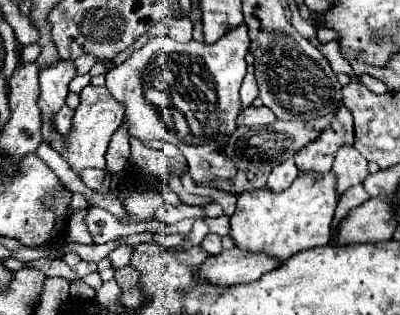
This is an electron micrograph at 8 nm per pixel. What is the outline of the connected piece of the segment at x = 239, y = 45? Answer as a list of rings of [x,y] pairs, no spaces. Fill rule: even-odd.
[[[242,23],[236,29],[228,31],[216,43],[178,43],[170,37],[162,37],[158,43],[158,109],[144,97],[142,85],[142,71],[148,67],[152,57],[150,45],[134,51],[122,65],[114,67],[106,73],[106,87],[113,97],[126,107],[124,121],[128,125],[130,139],[138,139],[142,143],[162,139],[174,143],[188,161],[190,175],[194,181],[202,181],[208,177],[234,177],[232,165],[226,163],[222,153],[216,153],[224,139],[234,133],[236,117],[240,111],[240,85],[246,75],[246,53],[250,47],[248,27]],[[122,81],[140,81],[140,85],[120,85]],[[176,115],[186,119],[188,131],[176,133]]]

